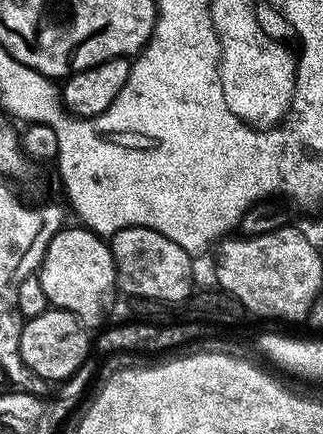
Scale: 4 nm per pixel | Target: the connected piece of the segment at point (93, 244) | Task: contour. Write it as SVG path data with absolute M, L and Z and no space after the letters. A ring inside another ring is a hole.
M63 227L50 240L36 275L44 287L47 302L53 308L68 311L87 327L101 326L107 320L106 312L114 301L118 283L110 247L99 234L91 233L85 227L70 228Z

